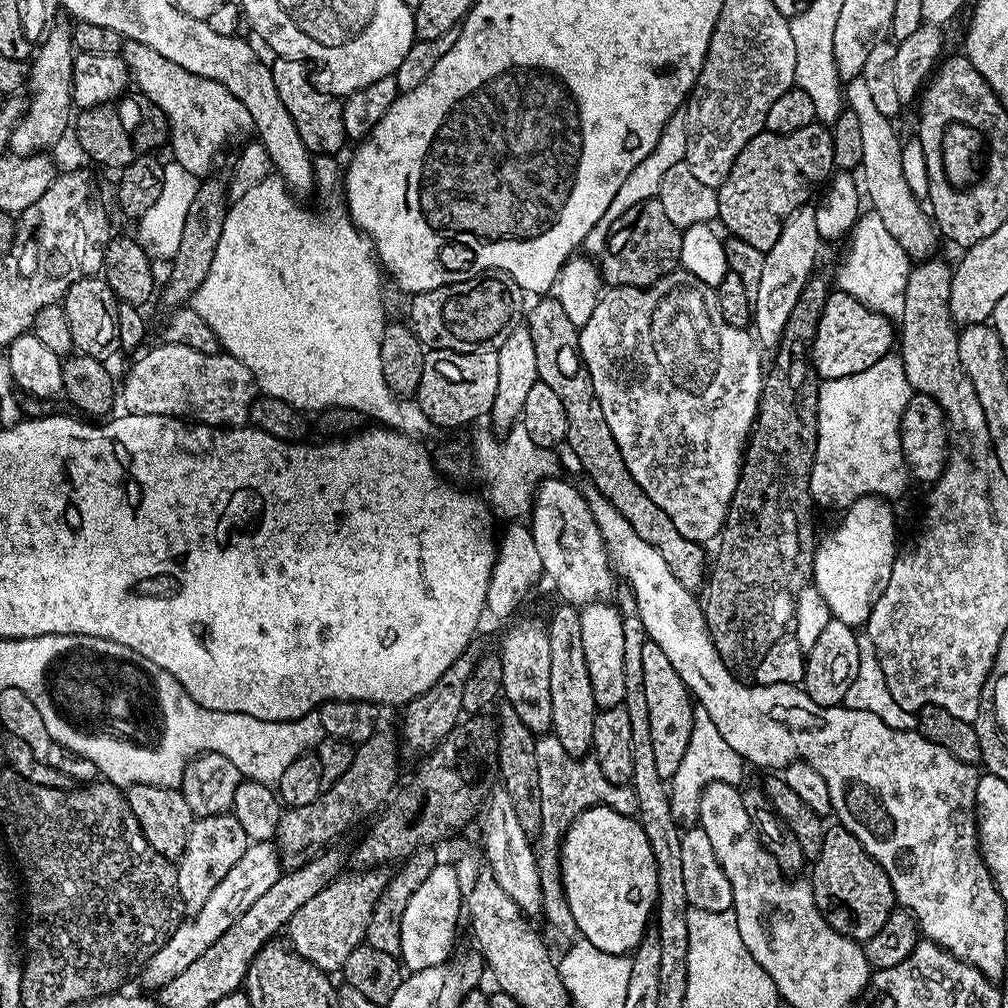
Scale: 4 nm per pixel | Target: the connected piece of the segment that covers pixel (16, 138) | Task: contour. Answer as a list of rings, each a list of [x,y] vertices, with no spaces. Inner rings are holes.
[[[67,15],[51,21],[46,35],[39,41],[34,55],[30,60],[28,70],[28,104],[23,109],[22,115],[8,139],[8,146],[13,156],[30,156],[43,153],[51,144],[56,144],[64,136],[64,131],[69,131],[70,121],[74,116],[72,103],[72,62],[74,49],[72,46],[73,21]]]

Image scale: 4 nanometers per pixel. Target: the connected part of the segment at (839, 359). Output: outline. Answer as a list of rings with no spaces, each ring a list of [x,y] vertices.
[[[839,290],[829,291],[812,343],[812,366],[821,381],[862,374],[862,370],[874,366],[874,362],[889,355],[893,348],[894,324],[889,317],[881,312],[871,312],[861,300],[850,294]]]

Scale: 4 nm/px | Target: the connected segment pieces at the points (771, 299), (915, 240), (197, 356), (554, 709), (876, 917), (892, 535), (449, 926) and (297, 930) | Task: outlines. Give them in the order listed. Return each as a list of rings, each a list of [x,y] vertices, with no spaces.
[[[808,202],[791,212],[782,226],[782,234],[778,234],[778,242],[774,242],[774,246],[764,253],[762,279],[758,281],[758,294],[754,298],[754,335],[765,349],[775,349],[780,343],[790,310],[794,310],[798,294],[802,294],[806,282],[814,274],[815,268],[812,267],[822,246],[815,212],[815,207]]]
[[[863,78],[847,81],[846,104],[851,112],[858,114],[858,123],[862,130],[862,188],[867,199],[868,196],[872,199],[871,211],[879,214],[882,222],[886,222],[886,230],[894,234],[894,240],[902,246],[909,258],[916,262],[929,259],[935,253],[932,251],[936,248],[938,234],[925,205],[916,201],[912,184],[904,173],[904,156],[900,153],[900,140],[896,137],[895,126],[892,125],[895,123],[886,114],[878,111]]]
[[[157,344],[157,348],[149,347],[136,358],[141,360],[133,362],[124,384],[122,380],[122,404],[124,400],[129,413],[175,416],[197,424],[211,424],[213,428],[242,428],[249,423],[248,411],[258,389],[256,379],[238,358],[220,352],[202,354],[190,350],[190,346]]]
[[[567,602],[557,603],[546,627],[550,638],[550,714],[551,735],[558,738],[566,754],[582,758],[592,747],[594,718],[598,711],[594,690],[590,690],[590,674],[586,670],[586,654],[582,654],[582,622],[580,608]]]
[[[832,822],[824,829],[824,841],[818,858],[811,861],[810,883],[814,902],[835,932],[863,942],[874,938],[886,918],[897,907],[896,895],[886,878],[886,870],[866,854],[866,850],[850,830],[838,822]]]
[[[862,496],[843,509],[840,525],[816,545],[812,559],[811,583],[826,600],[833,620],[853,626],[867,625],[872,607],[882,598],[886,582],[898,555],[896,516],[887,499]]]
[[[437,863],[434,870],[414,894],[410,894],[410,902],[406,902],[406,910],[402,914],[402,946],[399,959],[408,972],[426,970],[430,966],[438,966],[449,959],[448,951],[456,938],[456,923],[462,920],[462,897],[455,867],[451,863]]]
[[[356,870],[351,873],[353,876],[341,874],[317,896],[310,898],[302,910],[294,910],[286,929],[286,940],[292,951],[323,972],[339,973],[352,951],[365,943],[370,914],[386,883],[382,873],[380,870]]]

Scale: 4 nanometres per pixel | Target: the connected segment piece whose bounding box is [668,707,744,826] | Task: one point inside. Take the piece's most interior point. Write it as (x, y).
(708, 758)

